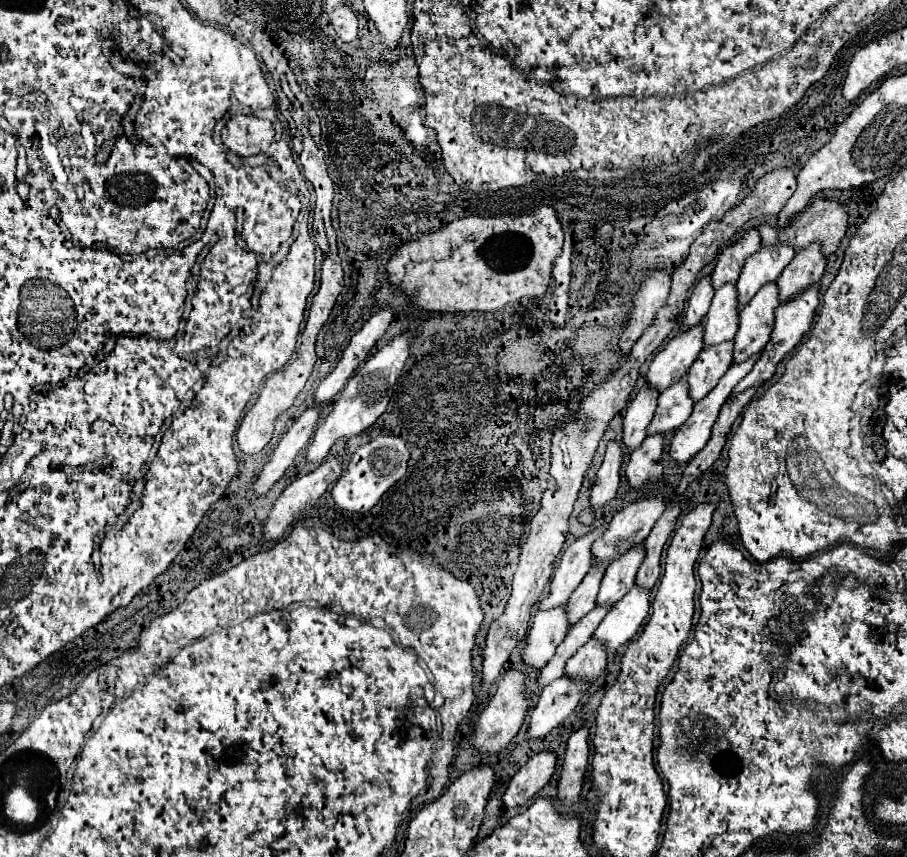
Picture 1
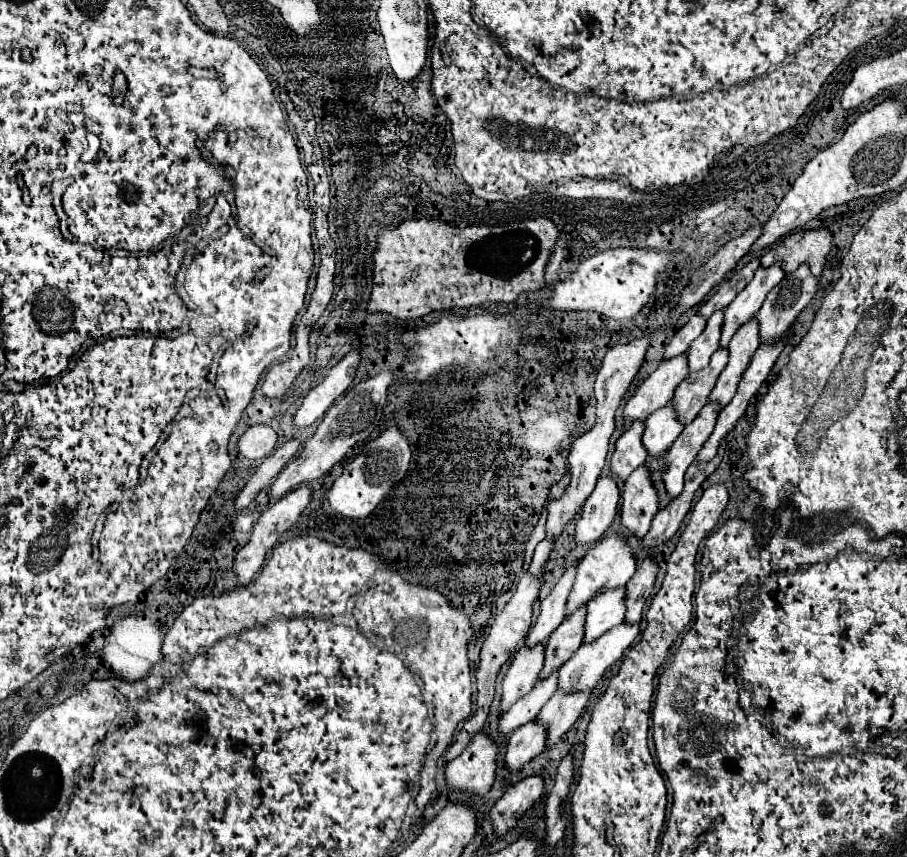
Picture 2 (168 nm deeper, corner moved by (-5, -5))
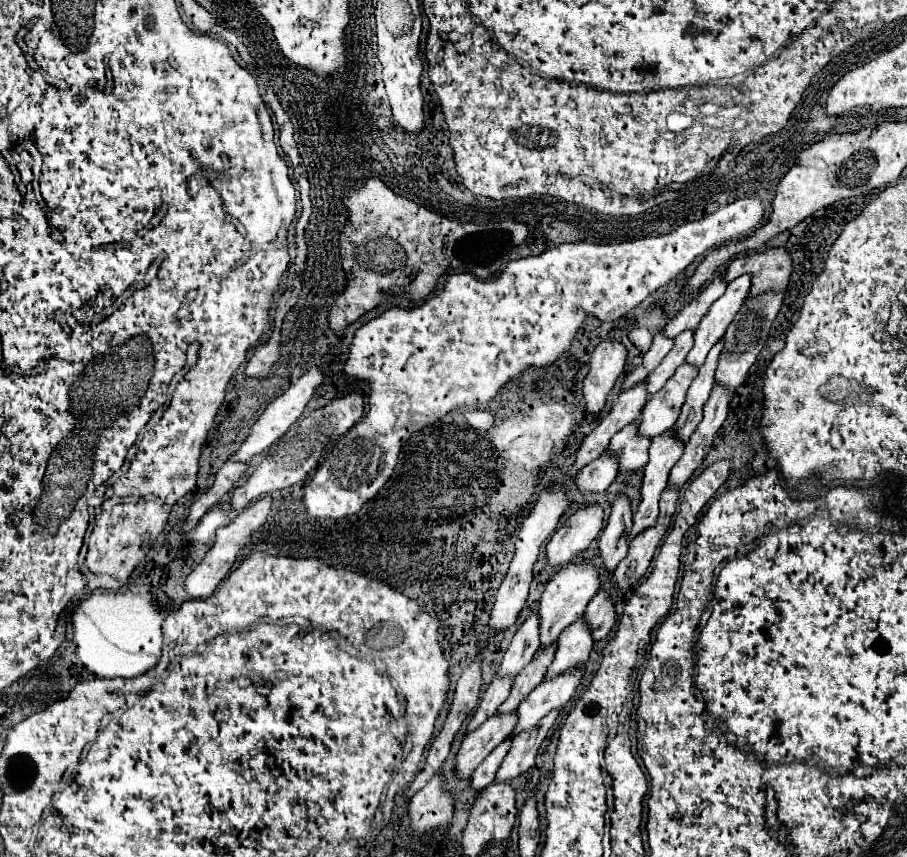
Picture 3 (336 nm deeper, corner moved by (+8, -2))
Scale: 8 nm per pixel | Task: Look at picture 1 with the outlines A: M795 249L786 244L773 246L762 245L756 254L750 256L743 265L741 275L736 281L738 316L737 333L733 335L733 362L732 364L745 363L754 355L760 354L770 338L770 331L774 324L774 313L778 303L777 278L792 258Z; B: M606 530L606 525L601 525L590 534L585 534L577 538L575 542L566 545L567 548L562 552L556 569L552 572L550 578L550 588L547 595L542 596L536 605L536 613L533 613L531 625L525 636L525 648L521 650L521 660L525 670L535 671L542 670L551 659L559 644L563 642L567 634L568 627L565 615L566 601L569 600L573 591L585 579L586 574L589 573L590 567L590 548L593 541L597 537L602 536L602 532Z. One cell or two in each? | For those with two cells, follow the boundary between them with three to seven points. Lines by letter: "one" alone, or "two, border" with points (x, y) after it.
A: two, border (775, 281), (766, 283), (739, 310)
B: two, border (565, 605), (561, 604), (547, 610), (537, 611)

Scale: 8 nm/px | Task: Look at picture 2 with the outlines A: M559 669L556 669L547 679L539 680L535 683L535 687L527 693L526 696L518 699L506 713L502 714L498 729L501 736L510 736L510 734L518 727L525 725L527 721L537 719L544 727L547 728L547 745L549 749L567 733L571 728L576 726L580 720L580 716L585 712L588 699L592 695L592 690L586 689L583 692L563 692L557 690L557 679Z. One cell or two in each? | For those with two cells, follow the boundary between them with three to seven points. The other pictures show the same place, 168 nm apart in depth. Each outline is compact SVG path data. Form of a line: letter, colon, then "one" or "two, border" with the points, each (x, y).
A: two, border (557, 690), (541, 707), (536, 718)

